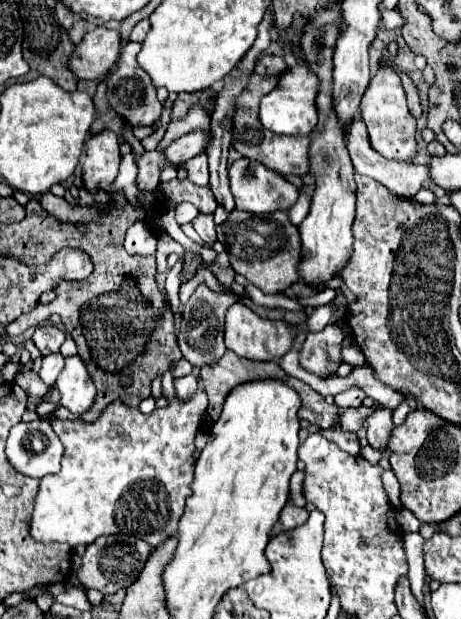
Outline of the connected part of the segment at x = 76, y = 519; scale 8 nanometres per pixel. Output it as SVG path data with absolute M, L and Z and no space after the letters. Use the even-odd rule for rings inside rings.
M168 370L162 376L162 391L171 391L169 404L165 408L153 410L149 416L141 414L137 408L125 408L121 400L115 400L93 424L81 420L53 420L53 430L65 446L65 454L61 472L39 480L39 490L29 520L29 534L37 542L65 542L75 548L79 544L89 546L103 534L129 534L147 540L151 546L157 546L177 532L185 498L191 494L189 484L193 482L195 468L195 460L191 456L195 450L193 440L207 410L207 396L203 390L197 390L191 400L183 402L177 398L173 382L172 373Z

